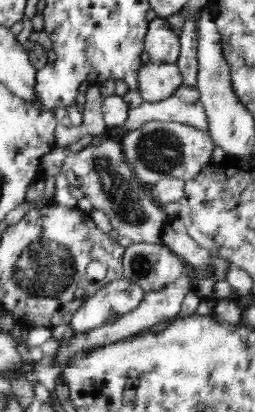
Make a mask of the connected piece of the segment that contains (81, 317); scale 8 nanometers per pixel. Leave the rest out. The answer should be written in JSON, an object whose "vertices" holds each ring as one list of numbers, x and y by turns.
{"vertices":[[120,278,99,287,82,303,71,318,74,333,85,333,103,324,113,323,141,303,144,291,140,286]]}

